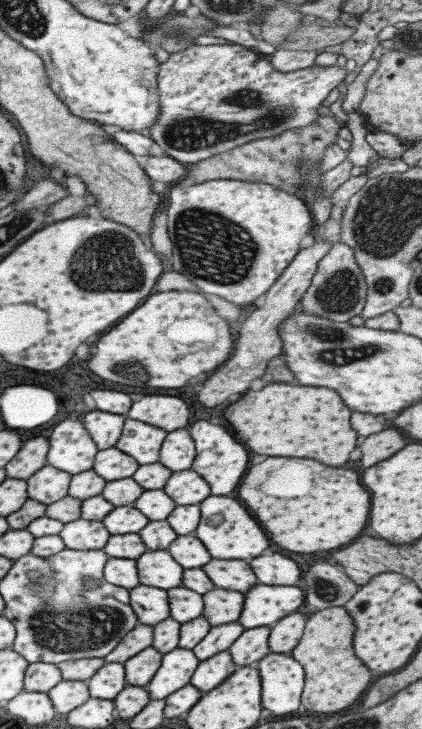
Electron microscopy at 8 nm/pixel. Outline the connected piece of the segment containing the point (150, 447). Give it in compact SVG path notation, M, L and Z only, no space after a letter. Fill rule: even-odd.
M127 417L115 447L135 458L139 465L152 464L159 460L166 435L167 432L161 428Z

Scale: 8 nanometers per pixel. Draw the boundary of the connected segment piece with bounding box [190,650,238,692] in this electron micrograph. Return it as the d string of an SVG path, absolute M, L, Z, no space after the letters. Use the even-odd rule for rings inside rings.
M226 650L200 662L192 675L190 684L202 692L210 692L220 686L238 669L231 654Z

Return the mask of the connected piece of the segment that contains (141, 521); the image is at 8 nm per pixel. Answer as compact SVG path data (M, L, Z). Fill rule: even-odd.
M133 505L114 507L102 522L111 535L139 534L149 519Z

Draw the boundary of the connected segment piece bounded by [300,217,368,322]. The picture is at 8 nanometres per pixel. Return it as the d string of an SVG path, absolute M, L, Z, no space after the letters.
M329 218L321 230L321 237L331 242L332 248L318 262L318 269L312 276L310 286L304 293L300 308L302 311L323 316L336 322L346 322L363 311L367 298L367 284L362 269L358 267L354 256L354 249L343 244L340 239L342 232L339 221Z

